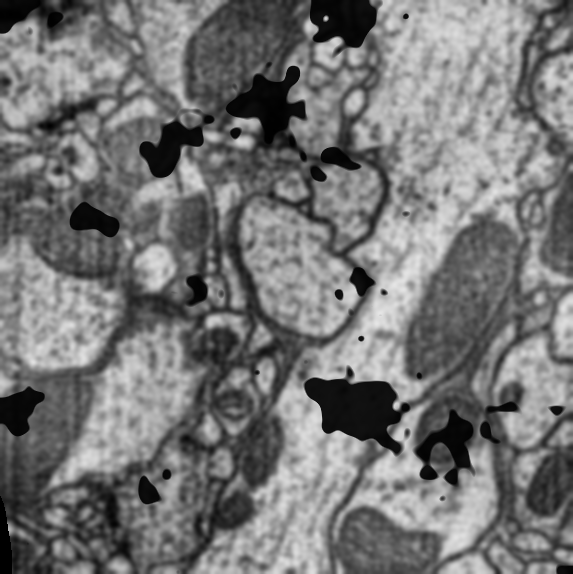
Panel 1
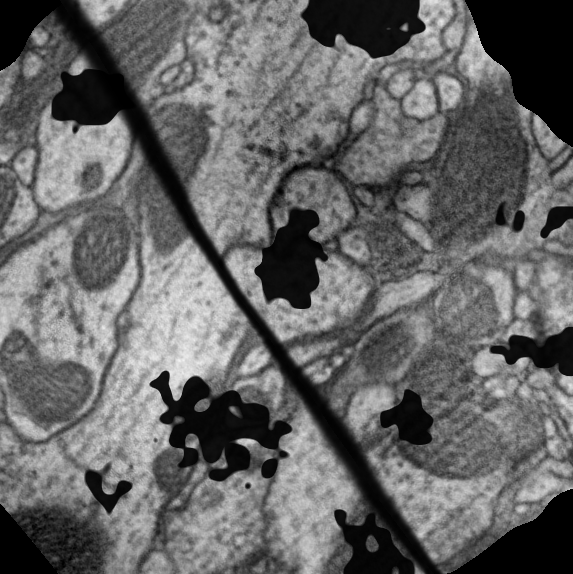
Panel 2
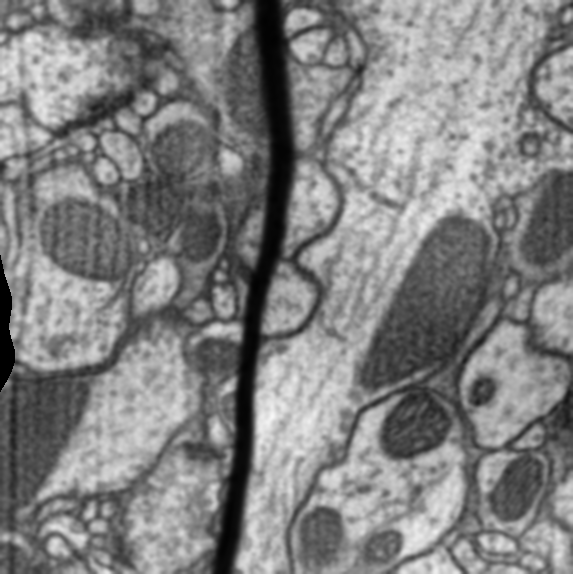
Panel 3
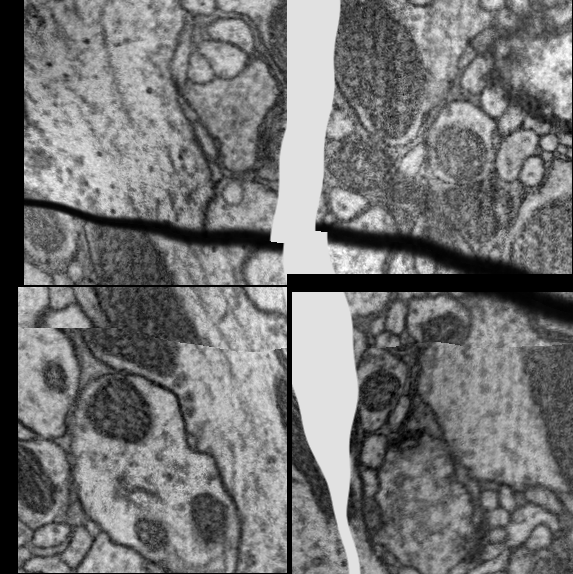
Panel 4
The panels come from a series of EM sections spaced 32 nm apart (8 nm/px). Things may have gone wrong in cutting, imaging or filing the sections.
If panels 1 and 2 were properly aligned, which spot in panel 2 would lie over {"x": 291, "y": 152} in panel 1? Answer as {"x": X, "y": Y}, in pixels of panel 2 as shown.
{"x": 366, "y": 194}

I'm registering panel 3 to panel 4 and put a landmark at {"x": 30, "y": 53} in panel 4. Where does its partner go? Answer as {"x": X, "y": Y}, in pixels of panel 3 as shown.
{"x": 510, "y": 33}

